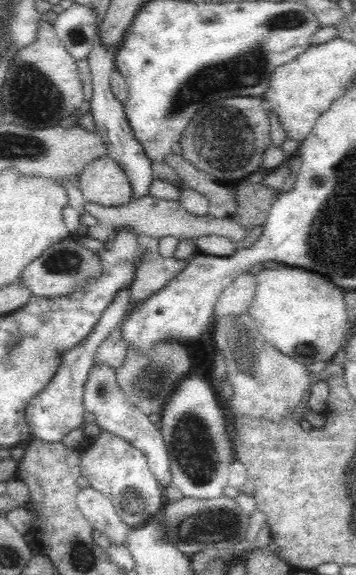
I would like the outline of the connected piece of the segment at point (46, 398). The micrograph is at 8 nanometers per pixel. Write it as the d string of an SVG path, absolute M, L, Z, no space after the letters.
M131 286L120 290L115 302L107 305L107 309L101 313L95 329L89 333L87 339L79 345L75 345L62 358L61 368L55 373L55 377L47 383L47 387L37 394L26 407L27 428L31 430L32 437L42 439L46 442L59 442L75 428L81 428L83 422L83 389L85 389L85 379L87 373L94 365L95 355L99 345L112 332L112 329L120 323L124 316L124 311L131 301Z

